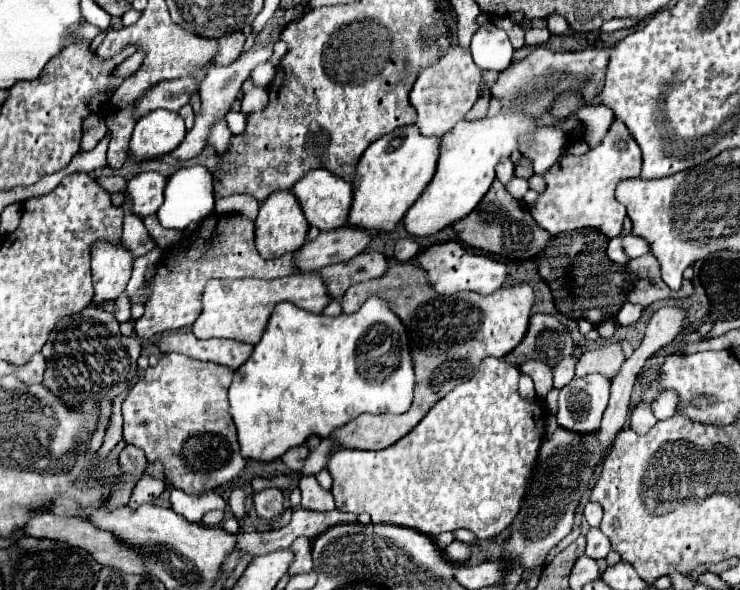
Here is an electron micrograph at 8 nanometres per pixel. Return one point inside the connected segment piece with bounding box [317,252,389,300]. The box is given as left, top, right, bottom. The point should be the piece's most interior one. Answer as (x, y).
(363, 267)

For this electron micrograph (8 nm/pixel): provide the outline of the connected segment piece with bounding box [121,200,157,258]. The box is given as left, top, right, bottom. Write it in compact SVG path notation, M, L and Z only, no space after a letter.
M125 200L123 211L124 221L121 242L125 250L129 250L135 258L145 256L145 254L151 252L157 244L155 244L155 240L149 236L147 228L143 226L143 220L131 212L131 202L129 202L129 200Z

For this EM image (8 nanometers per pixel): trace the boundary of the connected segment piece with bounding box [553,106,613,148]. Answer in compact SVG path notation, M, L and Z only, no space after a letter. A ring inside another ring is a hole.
M587 106L577 116L569 117L563 122L555 122L553 126L561 128L565 134L568 134L577 121L585 122L588 130L593 131L593 140L585 140L593 148L597 146L605 136L605 132L609 130L609 126L613 122L613 110L607 108L607 106Z

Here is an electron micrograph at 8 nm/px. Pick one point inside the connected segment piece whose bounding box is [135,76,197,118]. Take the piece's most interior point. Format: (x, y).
(172, 95)

